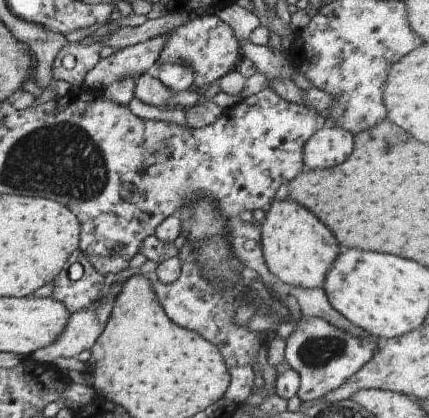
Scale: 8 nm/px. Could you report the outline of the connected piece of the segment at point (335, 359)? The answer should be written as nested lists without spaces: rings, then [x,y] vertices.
[[[302,316],[285,343],[285,360],[299,374],[300,389],[296,395],[302,402],[313,402],[335,392],[347,378],[351,378],[363,364],[369,362],[380,345],[379,336],[355,336],[323,318]]]

